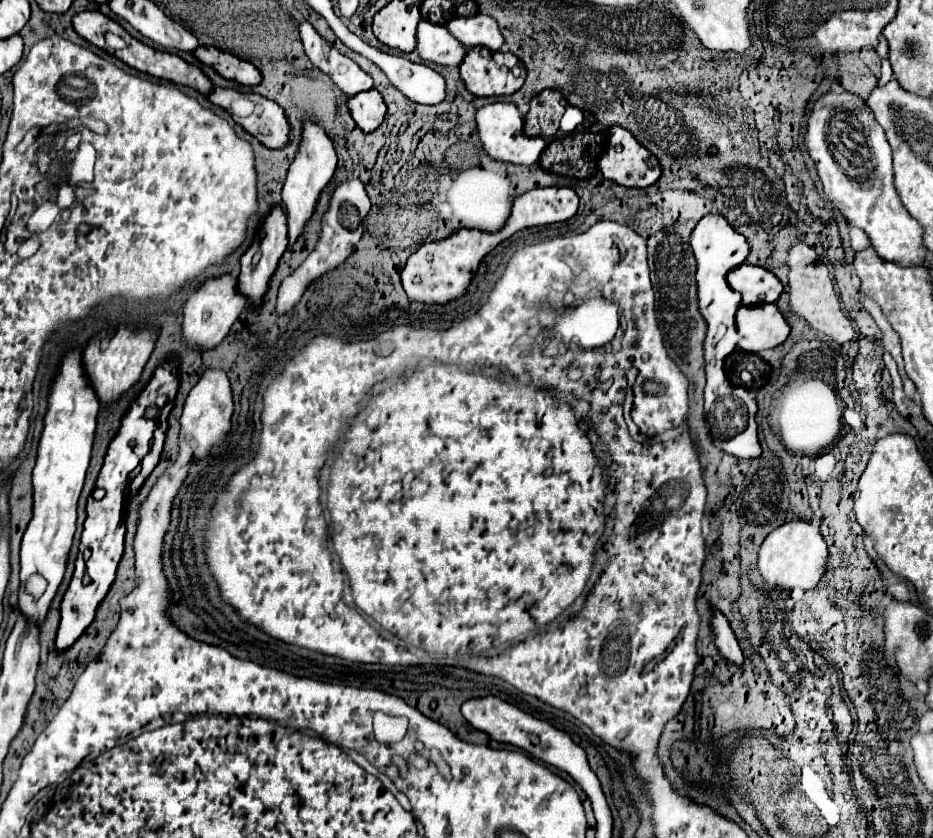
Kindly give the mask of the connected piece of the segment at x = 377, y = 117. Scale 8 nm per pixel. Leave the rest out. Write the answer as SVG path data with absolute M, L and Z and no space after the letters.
M376 88L350 96L346 106L348 106L354 122L358 124L358 128L362 128L364 132L376 130L386 116L386 104L384 104L382 96L376 92Z

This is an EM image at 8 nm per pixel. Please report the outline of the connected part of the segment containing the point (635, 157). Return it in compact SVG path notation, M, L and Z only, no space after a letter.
M624 128L610 130L608 148L600 160L604 178L626 188L648 188L662 176L660 162Z

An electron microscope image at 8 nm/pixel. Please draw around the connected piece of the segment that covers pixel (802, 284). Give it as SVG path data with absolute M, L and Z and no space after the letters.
M796 244L788 254L788 268L790 268L788 288L790 288L790 308L792 308L792 312L806 318L806 322L814 330L822 332L828 340L838 342L838 344L850 342L852 336L854 336L854 328L852 328L850 320L844 316L844 312L840 310L840 300L834 292L832 280L828 276L828 268L820 260L820 256L814 252L814 248L810 248L806 244Z

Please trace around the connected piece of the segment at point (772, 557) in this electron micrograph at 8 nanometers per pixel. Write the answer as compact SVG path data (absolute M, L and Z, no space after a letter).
M792 520L768 534L758 552L758 570L764 582L784 590L816 588L828 566L828 546L816 526L804 520Z

